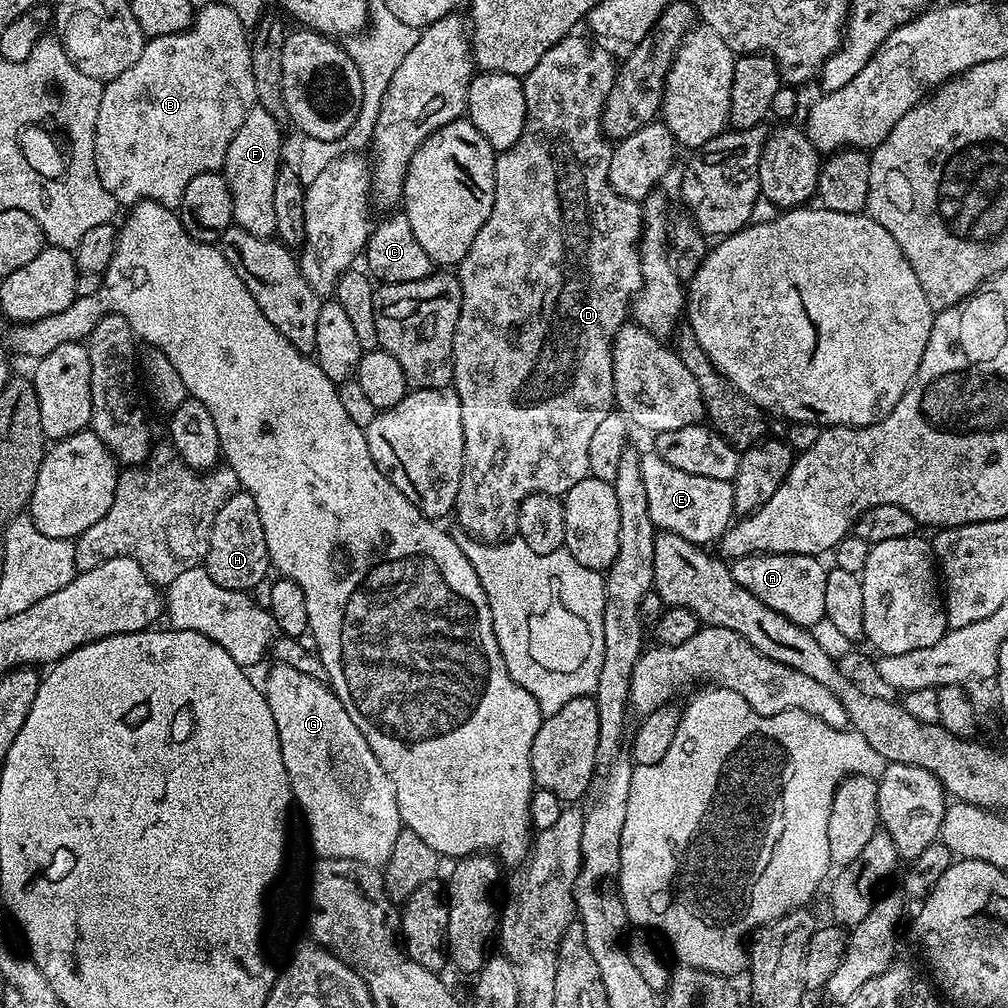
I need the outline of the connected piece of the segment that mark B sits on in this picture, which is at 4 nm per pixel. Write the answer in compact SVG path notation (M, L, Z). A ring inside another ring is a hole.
M216 2L209 8L202 9L201 12L199 9L193 15L191 26L184 32L151 37L145 43L142 54L138 54L138 62L134 62L134 66L122 70L122 74L118 74L104 84L102 102L98 106L94 154L96 155L98 178L102 178L102 186L106 186L106 190L110 190L110 194L116 199L117 205L131 206L140 200L157 200L162 206L173 210L179 209L182 198L186 194L186 186L190 186L190 182L194 182L194 178L198 178L198 174L220 172L223 169L226 150L230 146L238 126L242 126L242 118L246 118L249 110L257 107L249 43L250 36L246 31L246 25L240 21L238 14L234 14L234 10L230 10L230 6L226 6L223 2Z

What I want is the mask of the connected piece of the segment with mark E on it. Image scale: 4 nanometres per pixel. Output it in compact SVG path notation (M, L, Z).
M644 454L640 458L640 470L642 474L642 486L646 490L646 506L648 517L653 525L661 532L673 532L686 538L691 544L708 546L708 543L719 541L720 537L728 531L734 520L732 507L734 506L734 494L729 481L718 478L698 478L698 474L686 474L686 470L674 470L670 462L662 462L655 454Z

